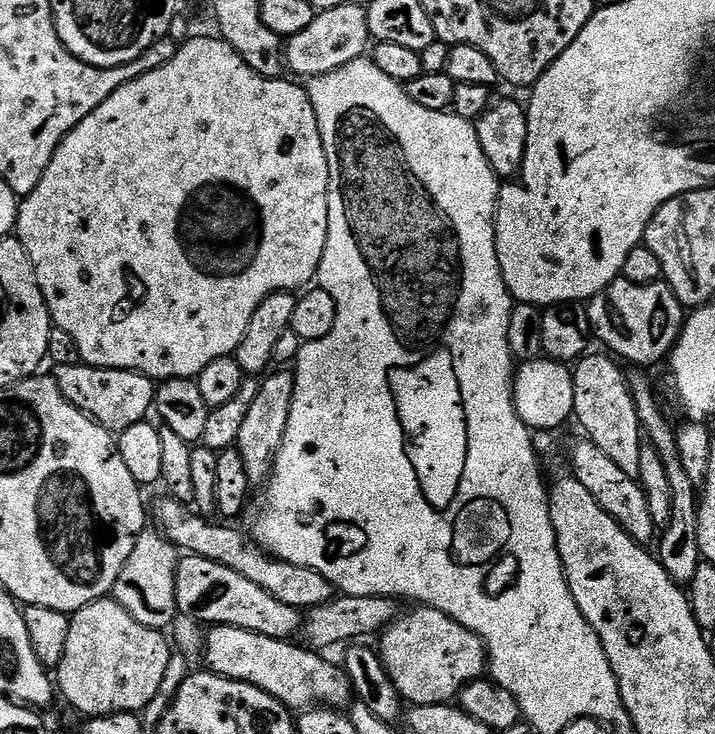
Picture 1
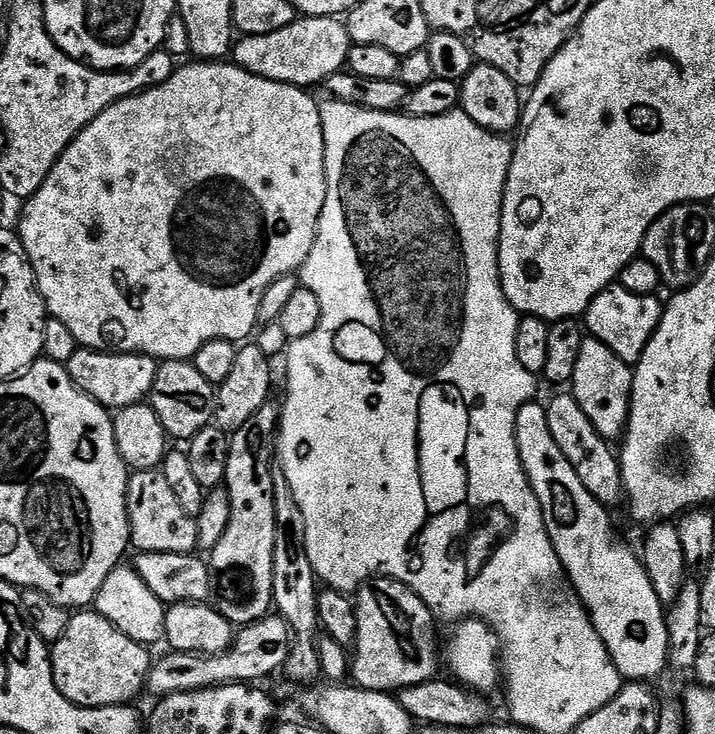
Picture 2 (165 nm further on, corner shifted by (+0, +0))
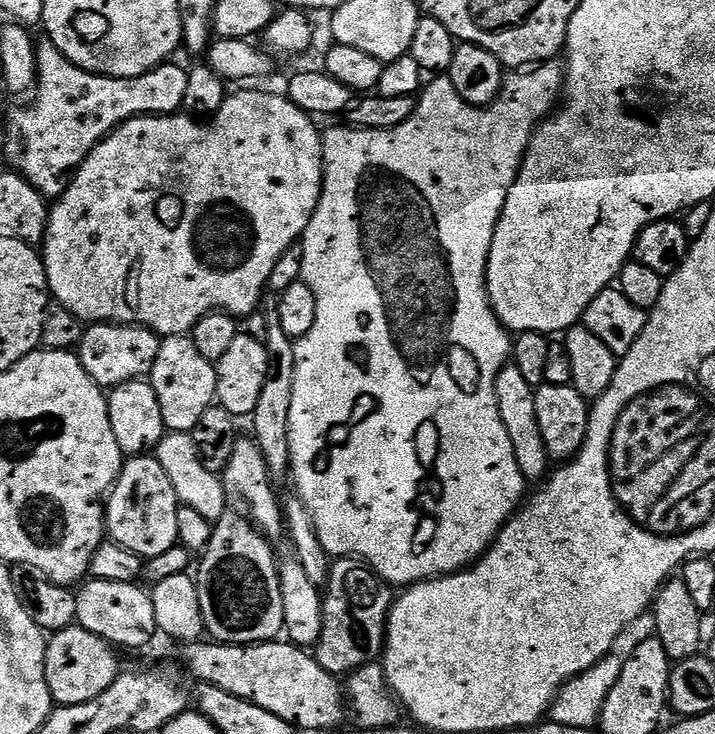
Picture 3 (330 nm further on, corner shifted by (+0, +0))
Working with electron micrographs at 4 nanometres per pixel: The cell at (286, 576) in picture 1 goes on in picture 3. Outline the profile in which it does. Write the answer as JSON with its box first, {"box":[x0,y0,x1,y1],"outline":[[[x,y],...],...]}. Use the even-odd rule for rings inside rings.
{"box":[106,454,181,558],"outline":[[[145,454],[125,459],[120,477],[106,497],[106,532],[115,544],[126,546],[141,558],[166,553],[178,544],[178,510],[181,505],[155,455]]]}

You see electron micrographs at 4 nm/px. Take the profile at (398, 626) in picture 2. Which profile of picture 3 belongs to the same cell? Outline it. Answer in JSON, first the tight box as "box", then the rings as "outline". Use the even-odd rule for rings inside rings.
{"box":[314,558,394,678],"outline":[[[340,558],[332,565],[322,599],[324,601],[324,625],[320,641],[314,646],[317,662],[337,678],[353,672],[356,668],[361,668],[363,664],[373,663],[384,651],[384,638],[388,631],[388,611],[392,609],[394,599],[393,589],[371,568],[367,567],[363,560]]]}

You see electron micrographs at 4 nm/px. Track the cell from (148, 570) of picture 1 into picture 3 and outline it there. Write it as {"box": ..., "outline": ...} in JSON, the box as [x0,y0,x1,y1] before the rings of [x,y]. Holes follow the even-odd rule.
{"box":[76,579,158,650],"outline":[[[89,579],[76,592],[76,624],[120,650],[146,647],[155,636],[158,636],[158,629],[154,618],[154,602],[151,595],[147,591],[143,592],[140,587],[139,583]]]}

